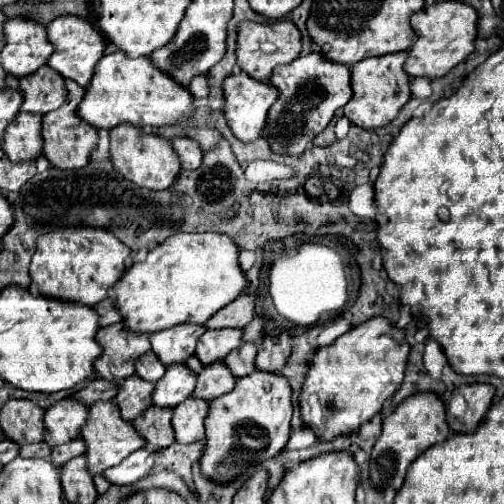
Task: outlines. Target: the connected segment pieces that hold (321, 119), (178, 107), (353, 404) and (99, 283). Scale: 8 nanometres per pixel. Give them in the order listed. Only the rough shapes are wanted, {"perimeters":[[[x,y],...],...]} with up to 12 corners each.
{"perimeters":[[[310,53],[276,67],[262,135],[302,155],[352,97],[350,67]],[[104,55],[78,115],[96,129],[186,125],[188,87],[150,57]],[[382,315],[316,349],[304,425],[332,441],[400,389],[410,345]],[[106,227],[36,239],[46,297],[96,305],[132,251]]]}

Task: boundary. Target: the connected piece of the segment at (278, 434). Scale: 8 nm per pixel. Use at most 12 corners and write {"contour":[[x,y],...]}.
{"contour":[[258,369],[210,401],[202,473],[228,483],[288,443],[292,387]]}

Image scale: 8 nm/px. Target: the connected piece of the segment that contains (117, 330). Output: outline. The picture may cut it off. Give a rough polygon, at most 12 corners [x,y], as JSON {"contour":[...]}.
{"contour":[[124,323],[100,329],[94,369],[118,385],[150,349],[150,335]]}

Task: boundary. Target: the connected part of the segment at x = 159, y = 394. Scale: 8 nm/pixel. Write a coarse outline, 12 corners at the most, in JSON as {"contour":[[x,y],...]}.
{"contour":[[168,365],[156,383],[154,405],[176,407],[192,397],[196,373]]}

